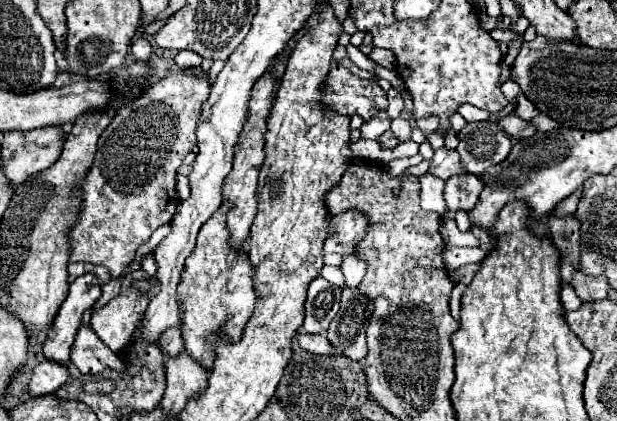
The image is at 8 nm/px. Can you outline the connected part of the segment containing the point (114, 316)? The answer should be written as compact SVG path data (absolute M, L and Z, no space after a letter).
M143 269L135 271L135 273L129 273L123 281L123 289L121 293L111 299L105 307L97 309L91 317L91 329L97 333L97 337L107 345L111 347L115 353L121 351L121 347L125 347L129 341L131 341L131 335L137 327L137 323L141 321L141 315L145 315L145 307L147 303L153 299L153 295L157 295L159 291L159 283L157 283L157 277L151 277L147 275Z

